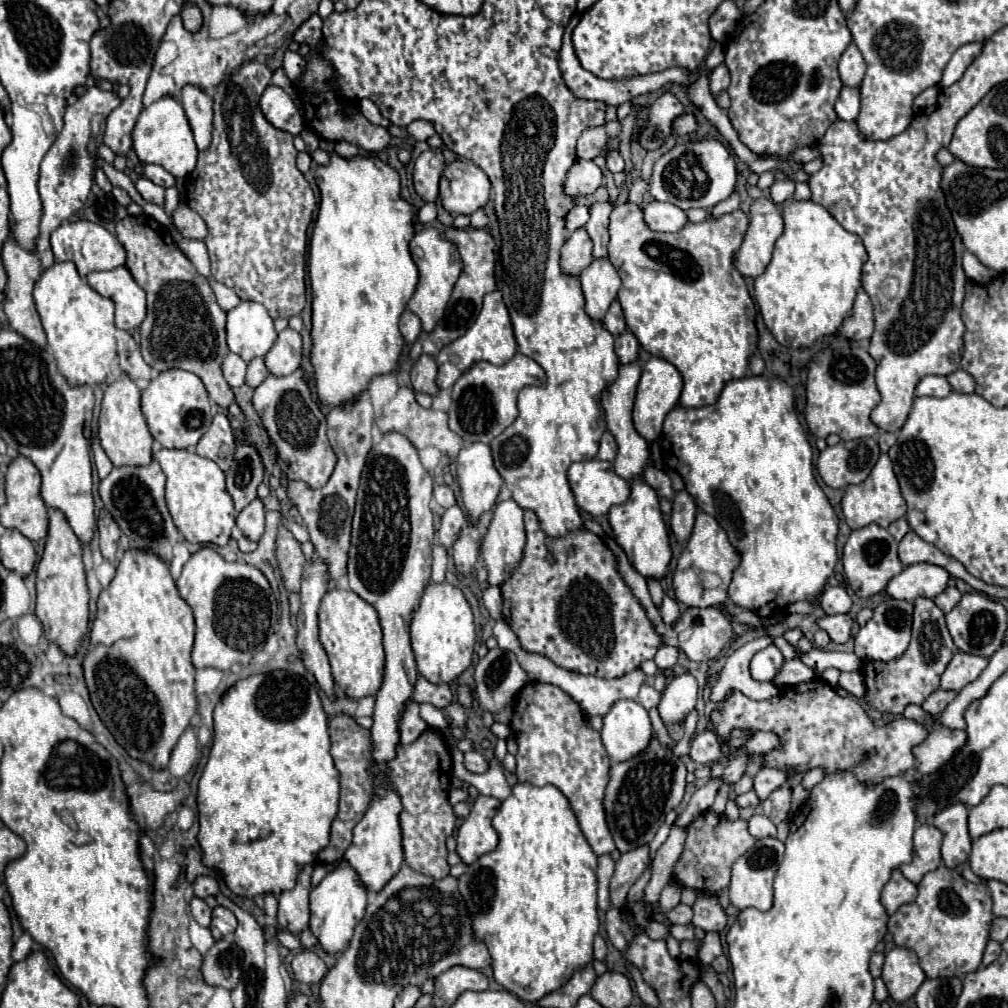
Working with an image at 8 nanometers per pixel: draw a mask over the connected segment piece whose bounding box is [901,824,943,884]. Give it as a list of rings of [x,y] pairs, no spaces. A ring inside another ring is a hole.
[[[921,824],[915,830],[915,852],[913,852],[913,860],[909,864],[901,866],[901,872],[907,880],[911,880],[913,884],[919,884],[919,880],[935,870],[941,864],[941,840],[943,834],[931,826],[931,824]]]

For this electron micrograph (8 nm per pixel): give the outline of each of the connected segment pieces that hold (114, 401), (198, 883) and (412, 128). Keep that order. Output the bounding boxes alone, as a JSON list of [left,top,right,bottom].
[[99,374,153,466],[195,876,219,898],[407,120,435,140]]

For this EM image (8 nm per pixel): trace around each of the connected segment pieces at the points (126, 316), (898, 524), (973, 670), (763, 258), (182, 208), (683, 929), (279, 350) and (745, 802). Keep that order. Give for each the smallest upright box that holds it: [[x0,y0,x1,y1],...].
[[87,266,146,330],[889,518,909,542],[941,650,987,692],[733,198,783,278],[173,204,207,240],[671,924,695,942],[265,328,301,376],[735,790,761,808]]

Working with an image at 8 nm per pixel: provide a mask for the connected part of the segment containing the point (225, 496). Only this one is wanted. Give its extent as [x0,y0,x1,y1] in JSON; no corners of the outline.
[153,448,235,546]

